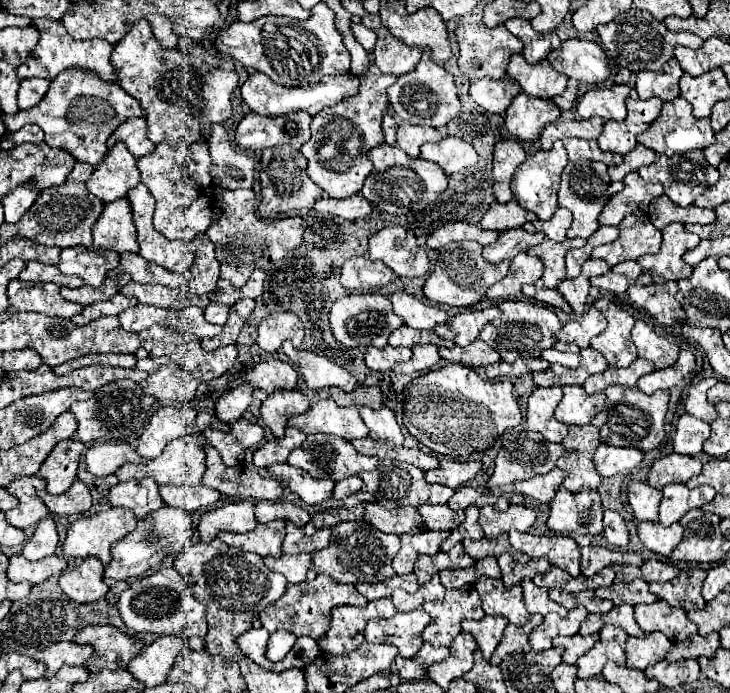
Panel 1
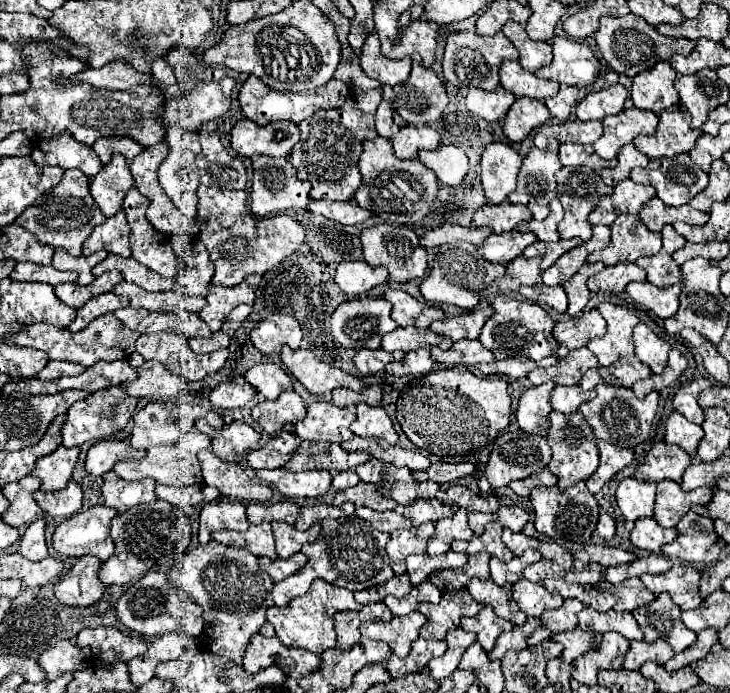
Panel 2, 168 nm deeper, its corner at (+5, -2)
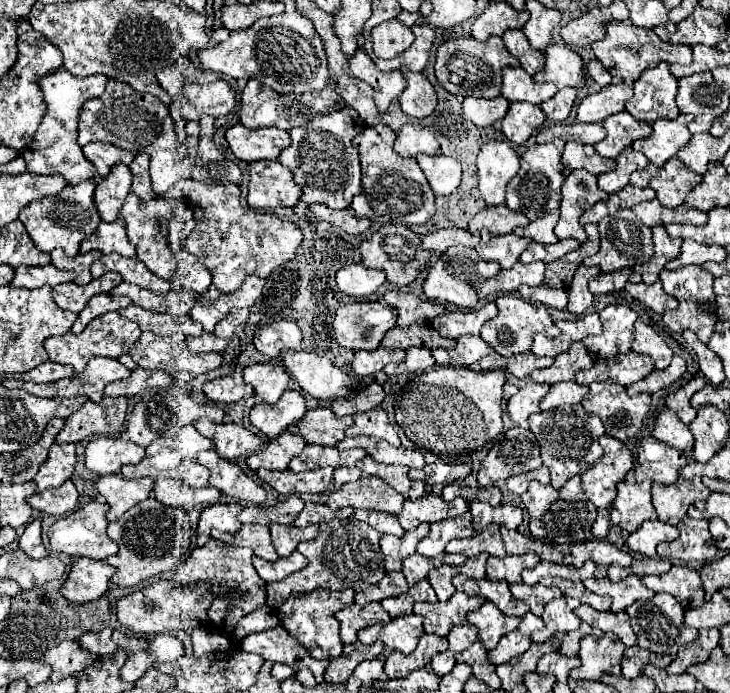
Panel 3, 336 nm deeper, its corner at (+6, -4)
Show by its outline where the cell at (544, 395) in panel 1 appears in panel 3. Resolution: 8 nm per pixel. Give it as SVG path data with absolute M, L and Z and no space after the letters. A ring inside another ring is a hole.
M528 382L526 386L522 386L510 400L508 400L508 414L512 418L512 422L526 426L530 414L538 414L540 412L540 400L548 394L550 386L546 384L536 384L536 382Z

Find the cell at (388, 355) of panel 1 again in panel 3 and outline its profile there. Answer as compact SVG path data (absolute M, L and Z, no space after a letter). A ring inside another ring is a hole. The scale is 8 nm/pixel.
M376 348L372 352L368 350L358 350L354 354L354 362L352 362L352 370L358 376L368 376L368 374L376 374L380 372L384 366L393 362L401 363L405 359L405 351L401 349L386 350L386 348Z

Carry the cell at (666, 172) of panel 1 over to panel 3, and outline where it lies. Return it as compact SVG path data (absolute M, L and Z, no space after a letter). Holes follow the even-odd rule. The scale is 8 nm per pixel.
M670 158L664 166L648 164L644 170L634 172L630 184L636 188L652 188L656 198L666 208L678 208L694 186L702 182L702 176L692 172L680 162L680 158Z

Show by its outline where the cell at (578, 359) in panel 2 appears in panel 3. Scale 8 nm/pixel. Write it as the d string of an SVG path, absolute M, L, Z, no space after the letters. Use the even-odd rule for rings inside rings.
M576 342L570 346L566 354L558 354L556 362L546 368L546 370L534 370L530 378L534 382L546 382L546 384L556 384L556 382L570 382L574 380L574 374L582 368L590 368L594 362L588 356L586 346L582 342Z

